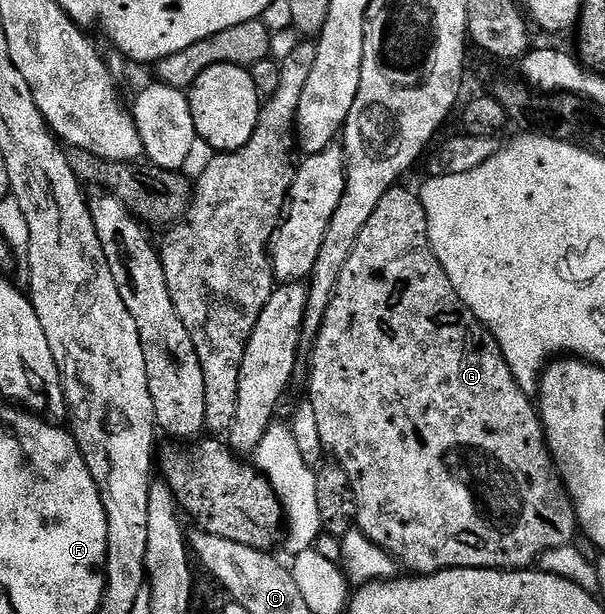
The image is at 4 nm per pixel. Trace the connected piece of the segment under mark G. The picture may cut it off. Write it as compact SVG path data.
M396 186L384 194L380 206L376 206L376 214L368 218L368 226L364 226L338 280L338 291L326 312L322 331L316 337L318 349L314 352L314 377L310 380L308 401L316 410L325 451L339 468L346 471L354 486L358 499L357 527L401 567L403 564L410 571L407 573L429 574L449 568L526 570L537 565L546 552L568 548L575 543L580 525L574 512L574 502L562 483L554 455L546 445L546 430L542 427L542 417L535 401L533 404L528 393L519 386L496 338L478 321L476 314L472 314L460 294L456 294L444 266L440 266L430 245L428 218L419 193L402 187Z

